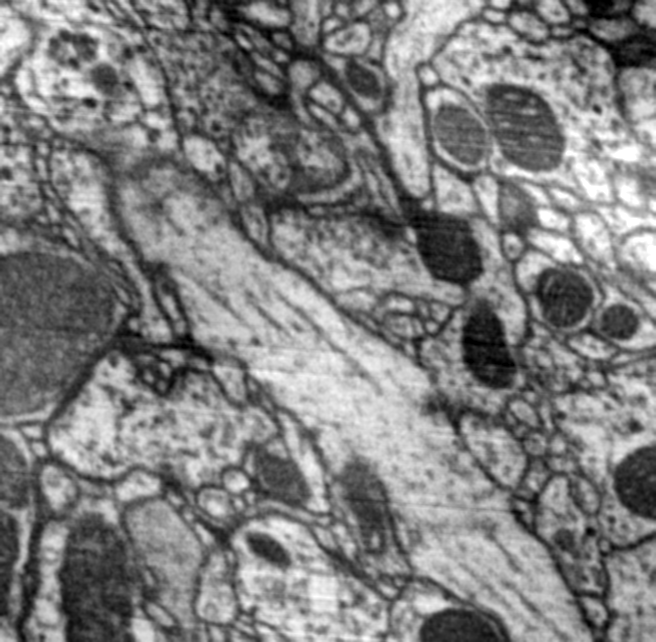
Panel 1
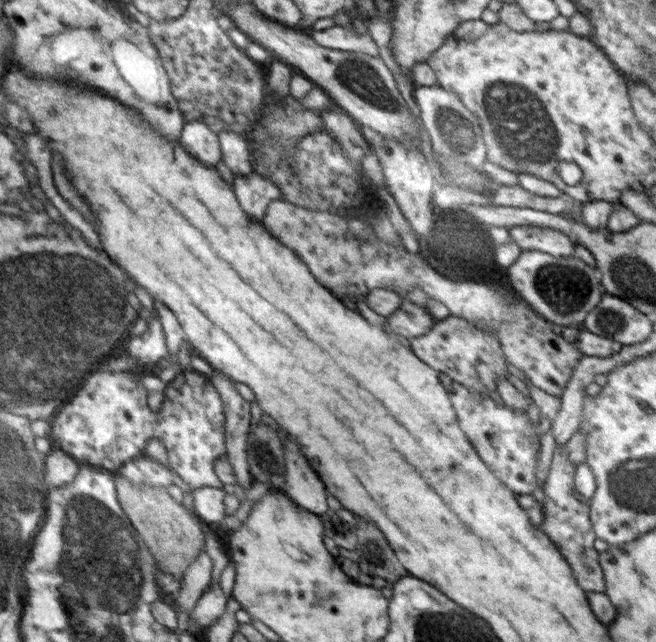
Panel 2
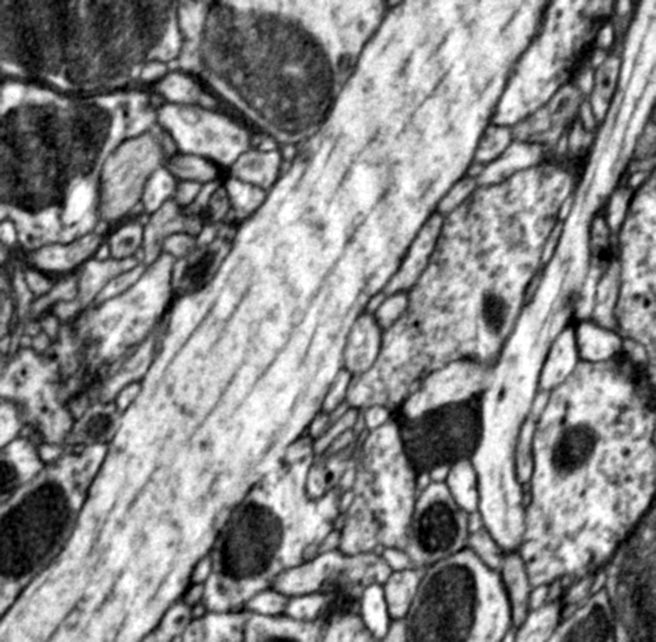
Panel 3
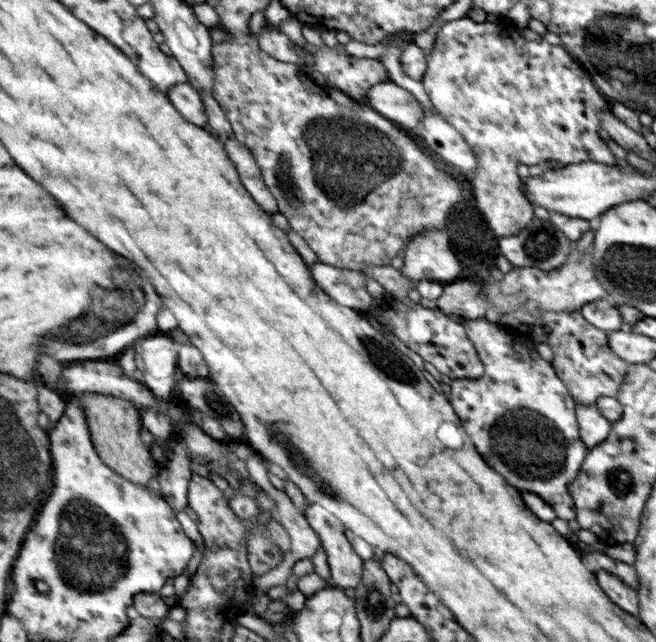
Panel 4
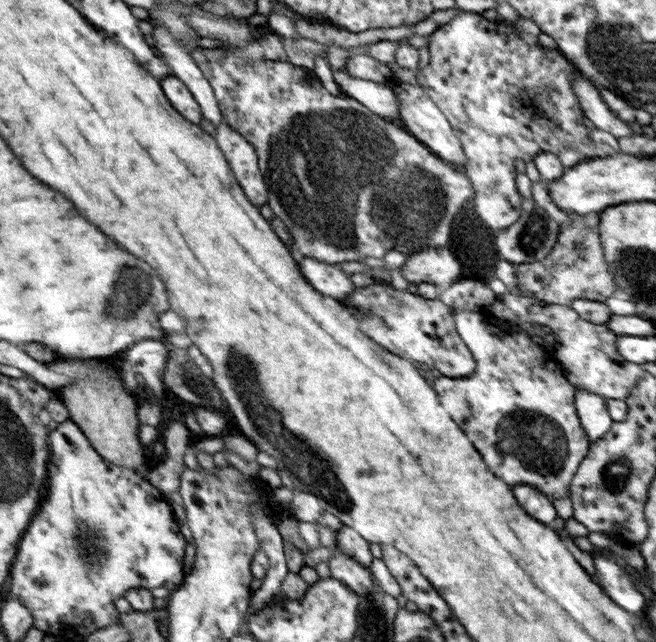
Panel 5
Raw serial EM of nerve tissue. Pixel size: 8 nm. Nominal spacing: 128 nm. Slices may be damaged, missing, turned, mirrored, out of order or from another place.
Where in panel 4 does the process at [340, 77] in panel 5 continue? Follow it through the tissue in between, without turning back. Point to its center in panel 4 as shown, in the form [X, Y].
[391, 101]

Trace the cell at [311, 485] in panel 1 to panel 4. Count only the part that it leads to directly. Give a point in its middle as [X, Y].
[347, 569]

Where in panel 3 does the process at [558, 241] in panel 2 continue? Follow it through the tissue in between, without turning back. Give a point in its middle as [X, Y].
[461, 480]

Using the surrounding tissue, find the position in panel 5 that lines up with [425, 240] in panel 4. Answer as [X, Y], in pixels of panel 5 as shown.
[425, 240]

